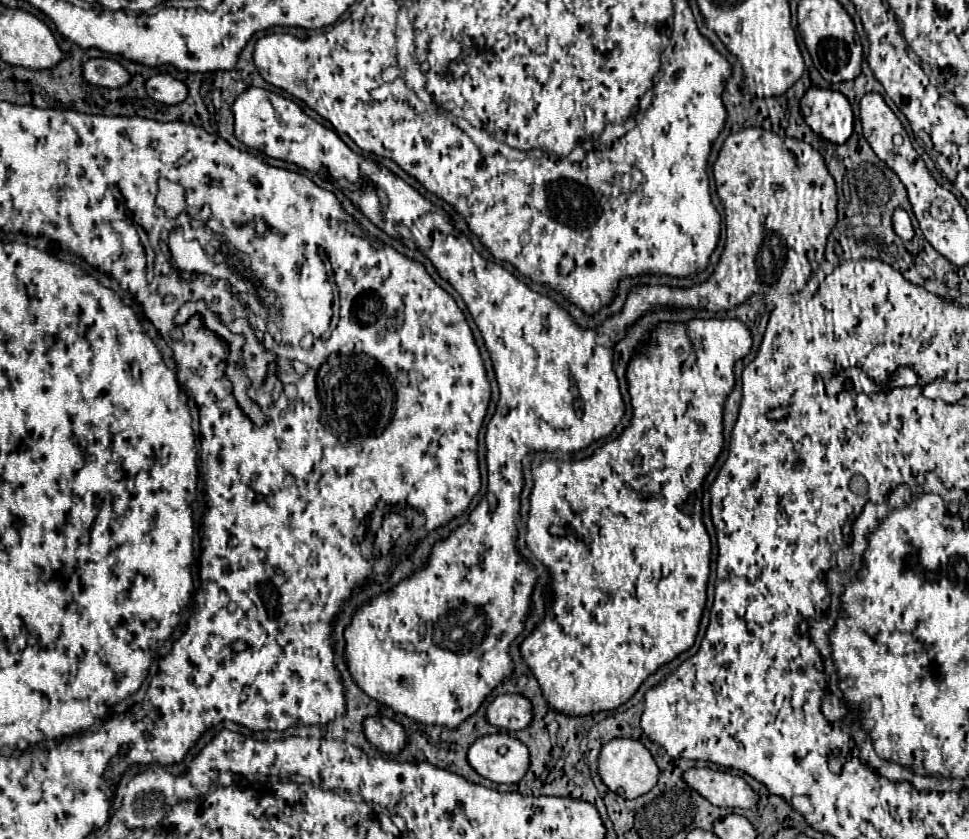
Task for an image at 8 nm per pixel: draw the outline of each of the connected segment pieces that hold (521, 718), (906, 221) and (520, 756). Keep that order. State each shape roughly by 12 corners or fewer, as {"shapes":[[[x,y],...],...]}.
{"shapes":[[[497,695],[487,721],[519,731],[533,721],[523,695]],[[905,209],[893,215],[893,229],[903,241],[913,239],[911,219]],[[505,733],[477,739],[467,759],[481,777],[517,783],[529,749]]]}

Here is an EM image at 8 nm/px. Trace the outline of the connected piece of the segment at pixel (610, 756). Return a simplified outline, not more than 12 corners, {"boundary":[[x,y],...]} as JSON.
{"boundary":[[617,737],[599,753],[613,793],[635,799],[655,787],[659,767],[641,741]]}

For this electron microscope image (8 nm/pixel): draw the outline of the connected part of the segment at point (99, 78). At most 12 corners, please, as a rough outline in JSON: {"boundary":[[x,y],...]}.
{"boundary":[[89,59],[83,75],[91,85],[123,87],[131,79],[113,59]]}

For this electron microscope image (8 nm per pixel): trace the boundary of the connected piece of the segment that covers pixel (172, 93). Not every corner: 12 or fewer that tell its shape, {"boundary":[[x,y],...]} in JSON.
{"boundary":[[169,73],[147,81],[159,103],[185,101],[187,85]]}

